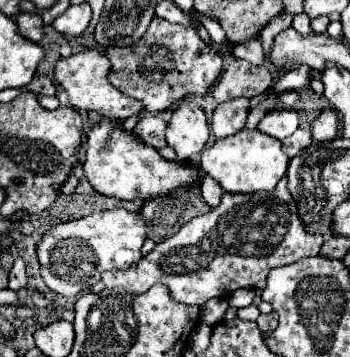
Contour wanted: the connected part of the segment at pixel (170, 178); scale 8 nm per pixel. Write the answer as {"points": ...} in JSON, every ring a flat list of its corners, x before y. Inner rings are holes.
{"points":[[102,117,102,121,88,133,84,173,96,193,128,201,150,201,152,197,164,197,176,189,188,189,194,183,202,183,204,179,198,169,162,159,154,147,144,145,132,131,122,131,120,125,108,117]]}

